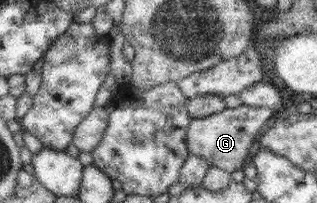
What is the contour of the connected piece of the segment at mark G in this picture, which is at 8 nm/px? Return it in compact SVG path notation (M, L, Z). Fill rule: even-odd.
M241 103L236 108L226 108L202 118L191 118L186 127L185 143L189 154L199 156L208 166L216 166L226 172L242 168L254 151L261 131L276 112L269 108L256 108Z

